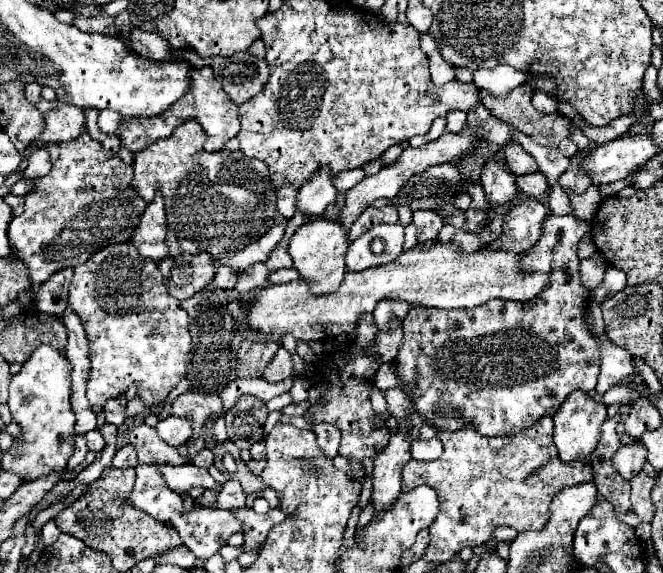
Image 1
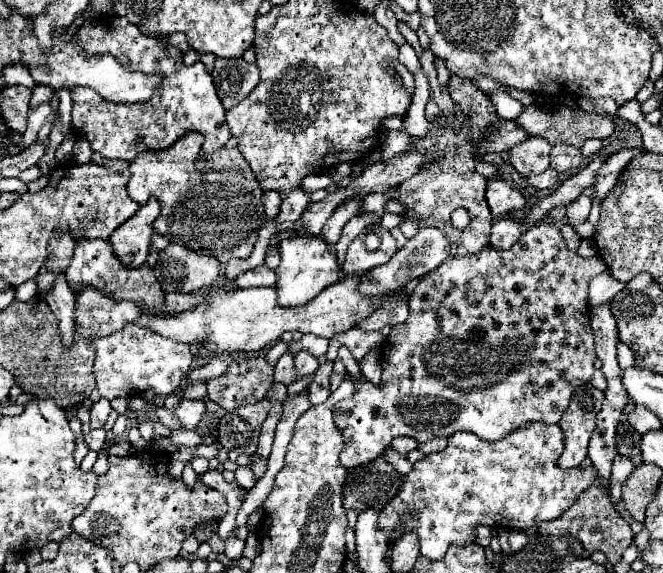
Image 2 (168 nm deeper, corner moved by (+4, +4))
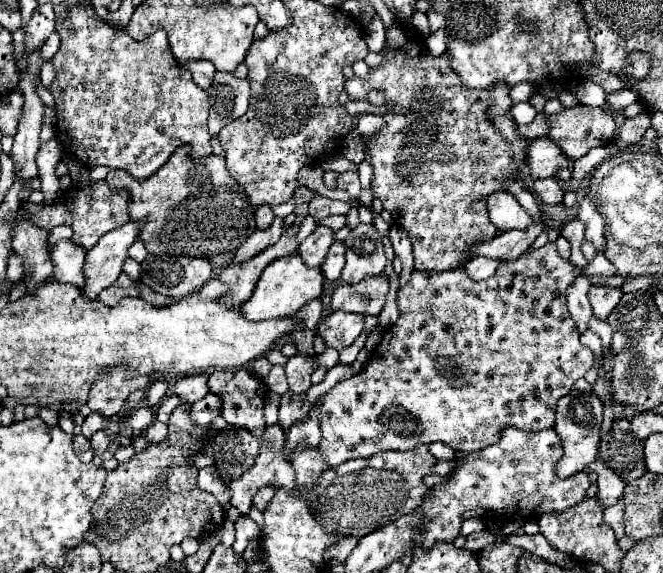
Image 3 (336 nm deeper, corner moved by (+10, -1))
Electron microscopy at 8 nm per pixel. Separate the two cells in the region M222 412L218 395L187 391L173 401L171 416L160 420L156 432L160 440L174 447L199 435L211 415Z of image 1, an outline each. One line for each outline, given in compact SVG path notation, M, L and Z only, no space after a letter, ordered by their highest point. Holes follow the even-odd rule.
M187 391L173 401L170 413L173 416L192 420L193 435L190 439L194 439L211 415L220 412L222 412L222 403L218 395Z
M171 415L160 420L156 426L160 440L174 447L185 444L193 435L192 420L187 417Z

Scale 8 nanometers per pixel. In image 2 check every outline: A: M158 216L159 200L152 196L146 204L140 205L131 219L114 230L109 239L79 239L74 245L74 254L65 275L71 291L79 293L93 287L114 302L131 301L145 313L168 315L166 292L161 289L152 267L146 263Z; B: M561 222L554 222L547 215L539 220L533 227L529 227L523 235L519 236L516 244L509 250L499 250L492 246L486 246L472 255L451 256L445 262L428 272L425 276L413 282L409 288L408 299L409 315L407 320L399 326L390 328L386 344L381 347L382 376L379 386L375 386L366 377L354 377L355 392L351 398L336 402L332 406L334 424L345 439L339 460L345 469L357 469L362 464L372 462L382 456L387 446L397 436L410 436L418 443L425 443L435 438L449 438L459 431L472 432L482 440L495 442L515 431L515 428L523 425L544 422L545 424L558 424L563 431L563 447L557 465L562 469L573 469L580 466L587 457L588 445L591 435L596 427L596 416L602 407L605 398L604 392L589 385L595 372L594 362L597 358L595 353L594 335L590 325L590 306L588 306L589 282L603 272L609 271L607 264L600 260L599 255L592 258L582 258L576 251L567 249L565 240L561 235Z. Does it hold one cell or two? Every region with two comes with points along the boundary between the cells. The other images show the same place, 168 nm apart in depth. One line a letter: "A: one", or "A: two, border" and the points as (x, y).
A: two, border (108, 239), (112, 250), (123, 263), (133, 267), (146, 263)
B: two, border (588, 384), (579, 386), (570, 395), (570, 400), (562, 412), (558, 423)

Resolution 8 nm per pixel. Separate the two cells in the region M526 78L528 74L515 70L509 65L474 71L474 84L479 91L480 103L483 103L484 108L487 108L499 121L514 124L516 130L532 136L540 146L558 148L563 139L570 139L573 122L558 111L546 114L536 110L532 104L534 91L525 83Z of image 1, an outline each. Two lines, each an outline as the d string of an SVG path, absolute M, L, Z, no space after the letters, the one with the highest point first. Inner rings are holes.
M509 65L474 71L474 84L478 91L485 90L496 97L508 96L514 88L526 84L526 78L528 74L515 70Z
M521 84L518 88L514 88L506 97L491 96L491 93L485 90L479 91L478 96L480 103L483 103L484 108L487 108L495 118L502 122L514 124L516 130L524 132L527 136L532 136L533 140L540 146L558 148L563 139L570 139L571 137L571 124L573 122L558 111L553 114L546 114L536 110L532 104L534 91L528 84Z

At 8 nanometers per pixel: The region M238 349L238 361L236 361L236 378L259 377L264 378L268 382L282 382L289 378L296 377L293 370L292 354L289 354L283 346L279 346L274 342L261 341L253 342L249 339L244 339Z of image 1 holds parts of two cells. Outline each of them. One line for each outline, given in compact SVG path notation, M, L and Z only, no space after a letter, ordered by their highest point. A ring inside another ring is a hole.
M244 339L238 349L238 361L236 361L236 378L259 377L263 378L263 371L280 347L274 342L253 342Z
M280 346L271 363L265 367L263 378L268 382L276 383L296 377L291 355L283 346Z

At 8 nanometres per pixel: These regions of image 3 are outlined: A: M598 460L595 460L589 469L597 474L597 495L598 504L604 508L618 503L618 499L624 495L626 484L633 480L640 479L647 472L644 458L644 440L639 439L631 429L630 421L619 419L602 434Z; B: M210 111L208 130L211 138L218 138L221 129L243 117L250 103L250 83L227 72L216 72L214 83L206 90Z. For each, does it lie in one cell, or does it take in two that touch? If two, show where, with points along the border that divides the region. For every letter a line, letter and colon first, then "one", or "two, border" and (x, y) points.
A: two, border (598, 459), (608, 466), (625, 484)
B: one

